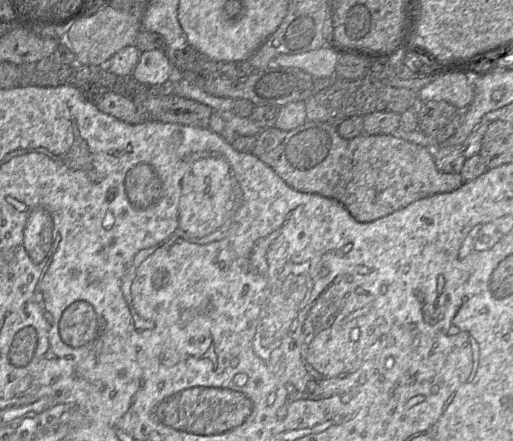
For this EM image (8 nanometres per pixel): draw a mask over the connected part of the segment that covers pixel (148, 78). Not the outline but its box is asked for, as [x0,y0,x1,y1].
[131,49,171,85]

